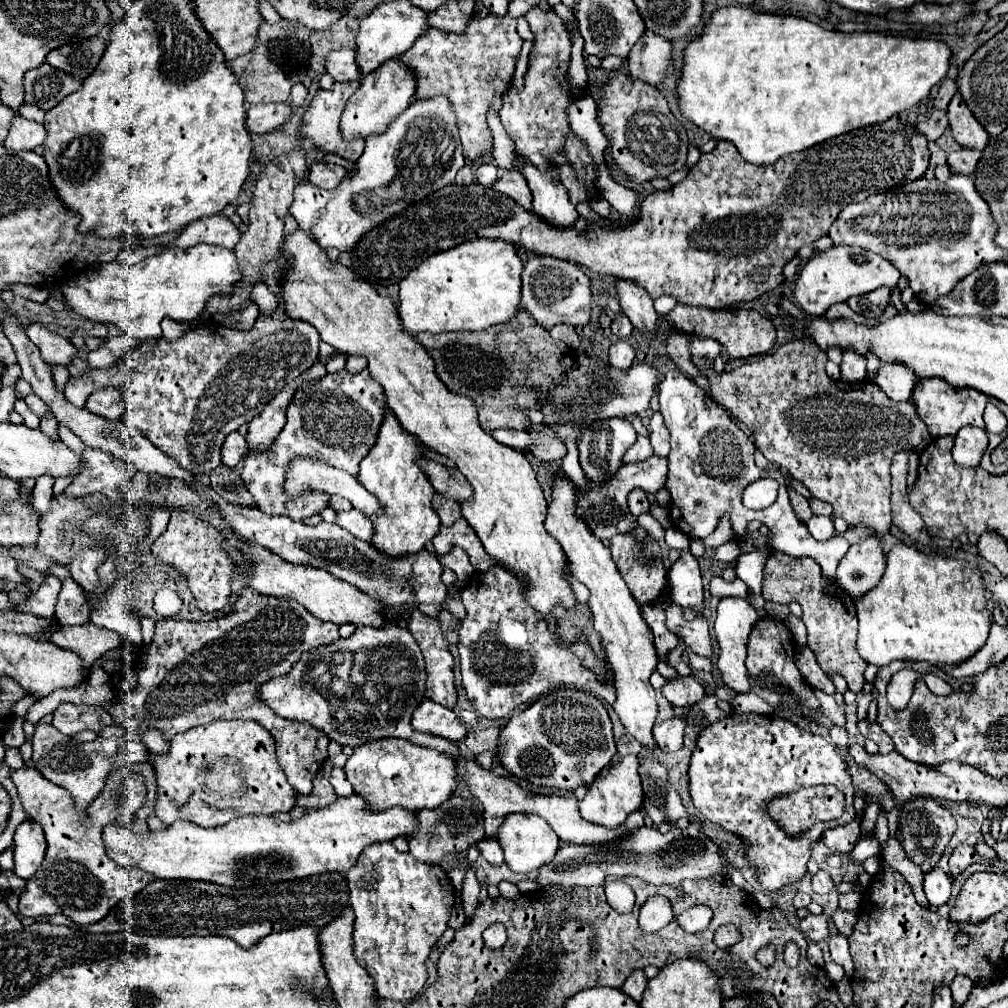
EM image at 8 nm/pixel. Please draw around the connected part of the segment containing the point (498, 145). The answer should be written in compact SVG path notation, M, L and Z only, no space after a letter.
M490 112L488 114L488 126L492 130L492 136L494 136L494 150L492 150L492 158L494 162L504 168L504 170L520 170L514 166L514 160L516 160L516 150L514 150L514 142L510 140L510 136L506 134L506 130L502 128L500 124L500 118Z

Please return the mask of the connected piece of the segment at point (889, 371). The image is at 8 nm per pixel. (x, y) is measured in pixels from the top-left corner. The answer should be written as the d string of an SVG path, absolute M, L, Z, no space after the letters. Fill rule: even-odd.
M880 364L878 372L870 378L878 384L892 400L908 400L914 390L914 374L904 364Z

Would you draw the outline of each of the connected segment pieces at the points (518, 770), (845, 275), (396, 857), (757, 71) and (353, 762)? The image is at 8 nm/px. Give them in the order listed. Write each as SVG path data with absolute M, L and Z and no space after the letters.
M560 688L536 700L530 708L526 708L518 716L512 716L512 720L500 730L496 758L508 770L508 774L512 774L518 780L526 780L540 788L576 790L578 786L588 786L606 766L610 766L614 754L616 746L612 736L612 722L608 718L604 704L592 694L586 694L582 690Z
M832 246L826 252L820 252L812 256L806 266L800 272L800 278L796 282L796 300L810 316L824 316L824 312L838 302L846 302L850 296L866 294L876 288L888 286L894 288L900 278L900 272L890 264L890 260L870 252L862 250L858 246Z
M370 844L358 856L358 864L346 872L350 900L354 910L354 956L376 982L380 998L412 1000L426 984L426 958L436 940L448 928L448 918L454 906L454 888L448 874L440 866L422 864L410 858L408 852L398 852L392 844Z
M726 6L720 8L712 14L712 20L706 24L700 40L692 42L684 50L684 66L682 66L682 78L678 82L678 96L680 96L680 110L682 114L706 130L710 136L720 138L720 140L730 140L738 152L744 156L744 160L752 164L774 164L786 154L794 154L800 150L808 150L824 140L830 140L838 134L846 134L856 128L880 124L886 118L892 118L894 114L900 114L918 102L922 102L930 90L946 78L948 68L950 68L950 58L952 58L952 48L942 42L942 40L932 40L932 38L908 38L908 36L886 36L878 32L838 32L838 30L824 30L822 26L808 22L804 18L796 16L776 16L776 14L764 14L764 12L754 12L744 6Z
M382 738L360 744L346 760L344 772L354 792L364 798L370 812L382 812L394 806L402 806L410 812L436 808L456 788L456 764L450 756L398 738Z

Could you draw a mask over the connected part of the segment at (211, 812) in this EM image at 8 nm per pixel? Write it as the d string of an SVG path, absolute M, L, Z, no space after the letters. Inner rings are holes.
M216 720L216 722L210 722L210 724L202 724L198 728L192 728L190 732L184 732L184 734L176 734L172 738L172 744L170 744L170 754L168 756L154 756L150 754L150 764L154 766L154 772L156 772L156 778L158 778L158 802L156 802L156 816L166 824L170 826L176 818L180 820L190 820L202 828L214 828L214 826L222 826L226 822L230 822L232 818L238 818L238 816L244 815L266 815L272 816L274 812L288 812L294 804L296 804L296 790L286 782L286 776L284 772L280 770L278 762L276 762L276 746L274 746L274 738L272 734L262 728L260 724L256 722L242 722L242 720L232 720L232 722L224 722L224 720ZM254 754L266 754L266 760L264 760L264 766L258 764L254 760ZM222 758L236 758L240 762L240 770L238 770L238 776L236 774L236 768L238 764L232 762L232 760L224 760L224 762L218 762ZM212 766L210 774L202 778L202 782L208 786L208 792L206 786L198 780L198 774L206 772L206 768Z

